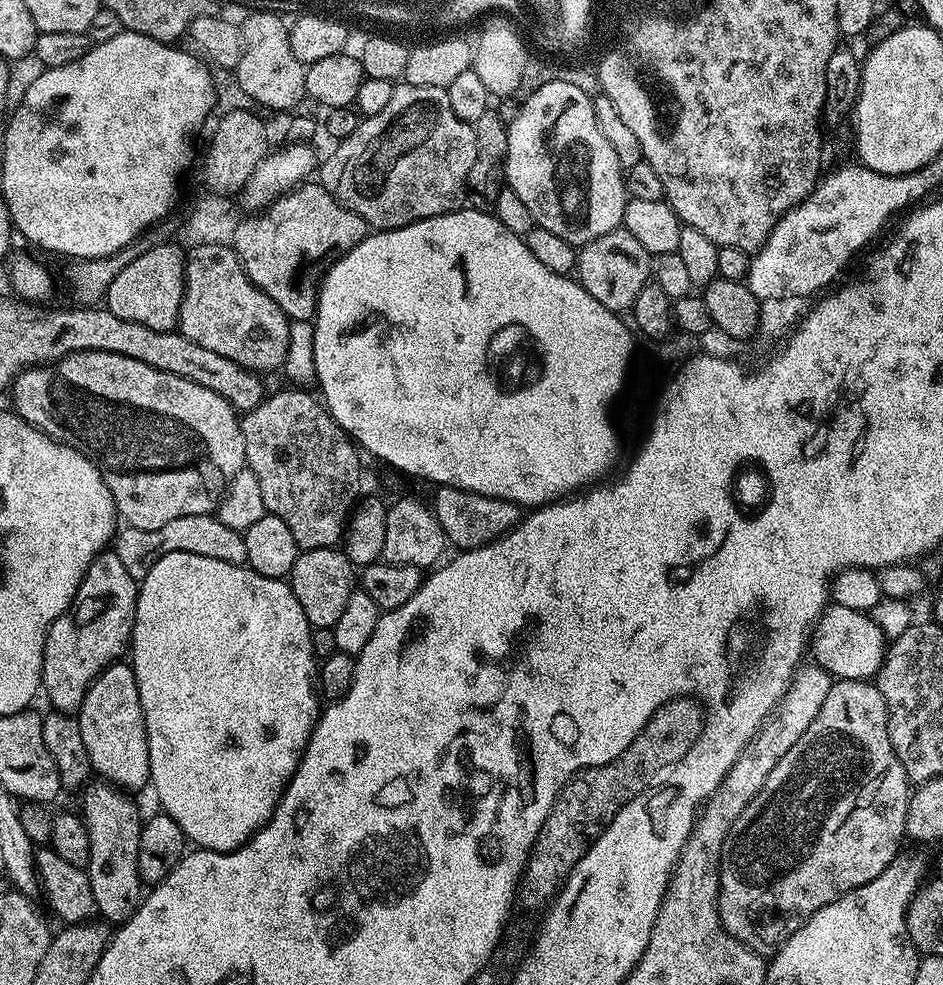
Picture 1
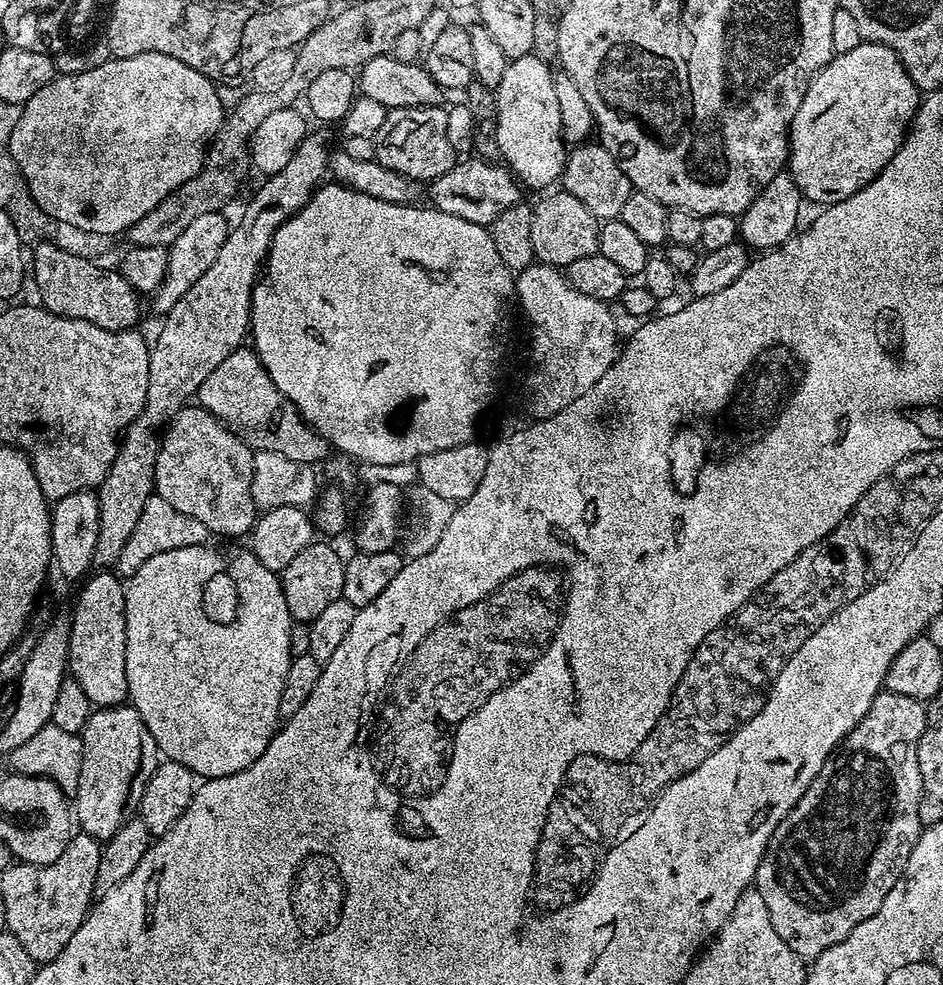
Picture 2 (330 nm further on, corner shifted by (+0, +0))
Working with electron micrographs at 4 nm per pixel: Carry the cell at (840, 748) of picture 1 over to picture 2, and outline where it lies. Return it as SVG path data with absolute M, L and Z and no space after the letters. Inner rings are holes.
M881 690L874 698L866 718L862 718L862 722L858 722L858 726L854 726L854 730L850 730L847 738L824 763L822 770L814 778L814 782L810 782L806 794L802 794L802 798L798 798L796 807L790 810L790 814L786 814L786 818L782 818L782 822L774 830L768 843L768 849L764 851L764 857L761 858L756 871L754 887L758 890L758 894L762 894L762 902L766 902L766 911L770 914L770 923L774 926L774 930L778 930L778 938L782 938L782 942L786 942L786 946L790 946L790 950L794 950L794 954L800 961L817 960L819 956L826 954L826 950L830 950L830 946L838 946L838 942L847 938L850 930L854 930L854 926L858 926L862 922L866 922L866 918L878 914L878 906L882 906L882 902L886 902L886 894L890 894L890 890L894 890L894 882L898 882L898 878L902 878L908 865L910 850L914 850L922 831L920 823L922 774L918 770L916 743L922 738L922 730L926 726L927 717L925 705L921 701L906 698L906 694L894 694Z

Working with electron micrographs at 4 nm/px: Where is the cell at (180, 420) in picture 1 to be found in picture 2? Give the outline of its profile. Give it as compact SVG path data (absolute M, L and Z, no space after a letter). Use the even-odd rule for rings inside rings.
M185 406L168 423L160 442L160 453L156 459L155 495L166 498L174 510L198 518L208 528L213 537L244 536L251 533L256 524L258 509L252 497L254 478L253 449L241 436L237 436L223 424L218 417L199 406Z

